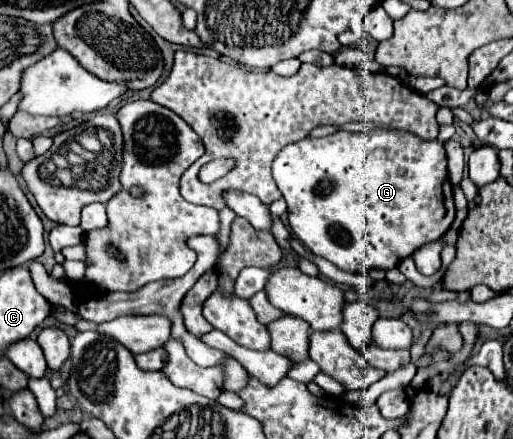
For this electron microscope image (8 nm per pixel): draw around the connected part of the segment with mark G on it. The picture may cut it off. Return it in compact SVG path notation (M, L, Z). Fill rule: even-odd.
M337 131L327 137L305 137L283 147L273 161L273 179L289 205L291 231L315 253L349 273L391 269L421 245L441 237L455 219L453 187L447 175L445 149L405 131Z

